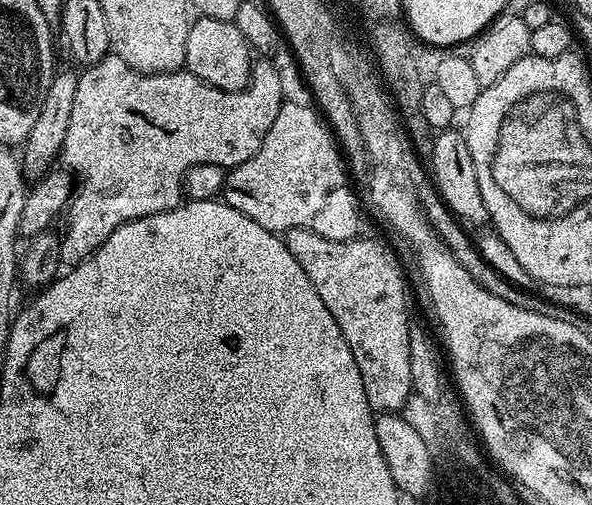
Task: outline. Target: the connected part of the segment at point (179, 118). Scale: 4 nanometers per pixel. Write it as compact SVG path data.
M115 55L87 66L78 79L74 111L70 111L70 127L66 127L66 143L62 150L63 164L78 178L78 188L66 208L68 222L64 225L64 237L62 233L59 238L60 265L80 265L91 253L98 251L98 247L106 243L110 227L118 223L118 217L134 220L181 205L186 174L193 165L221 165L231 171L235 165L253 157L262 147L266 131L274 127L278 111L286 101L284 81L274 66L271 60L257 60L252 66L248 88L233 93L208 85L187 71L143 74Z

